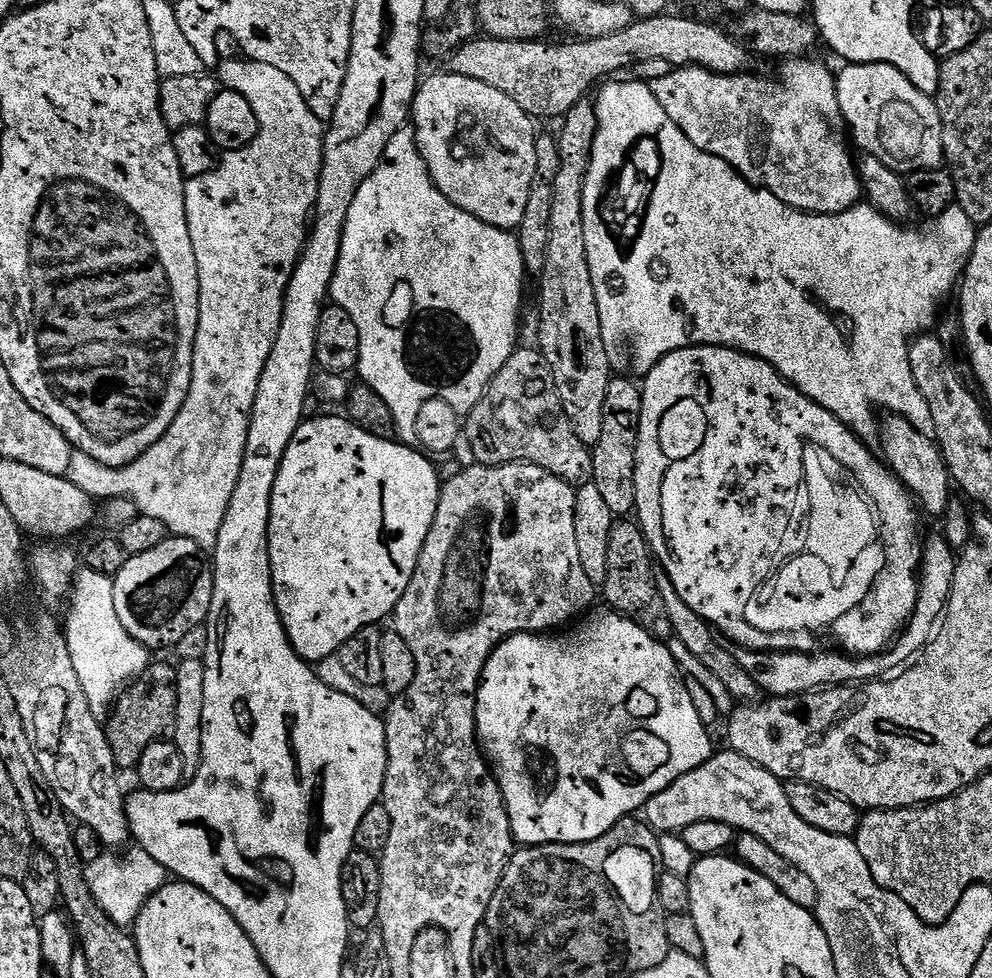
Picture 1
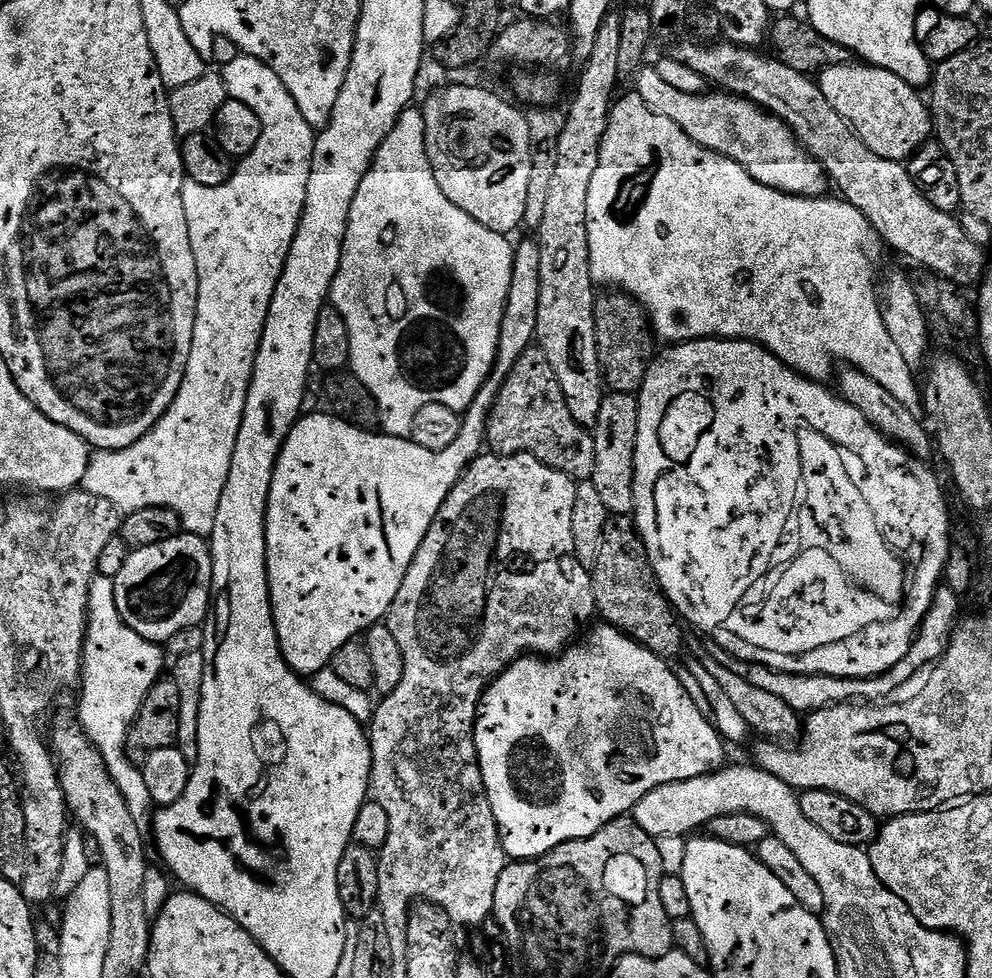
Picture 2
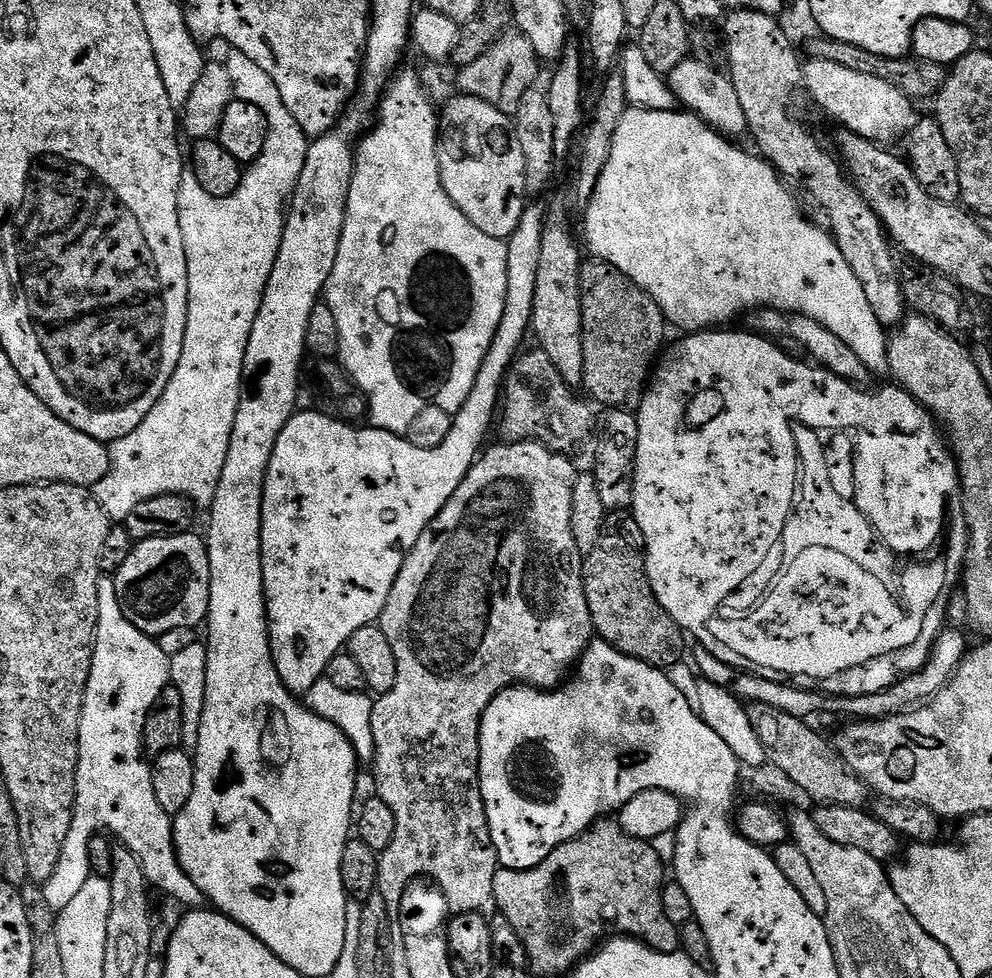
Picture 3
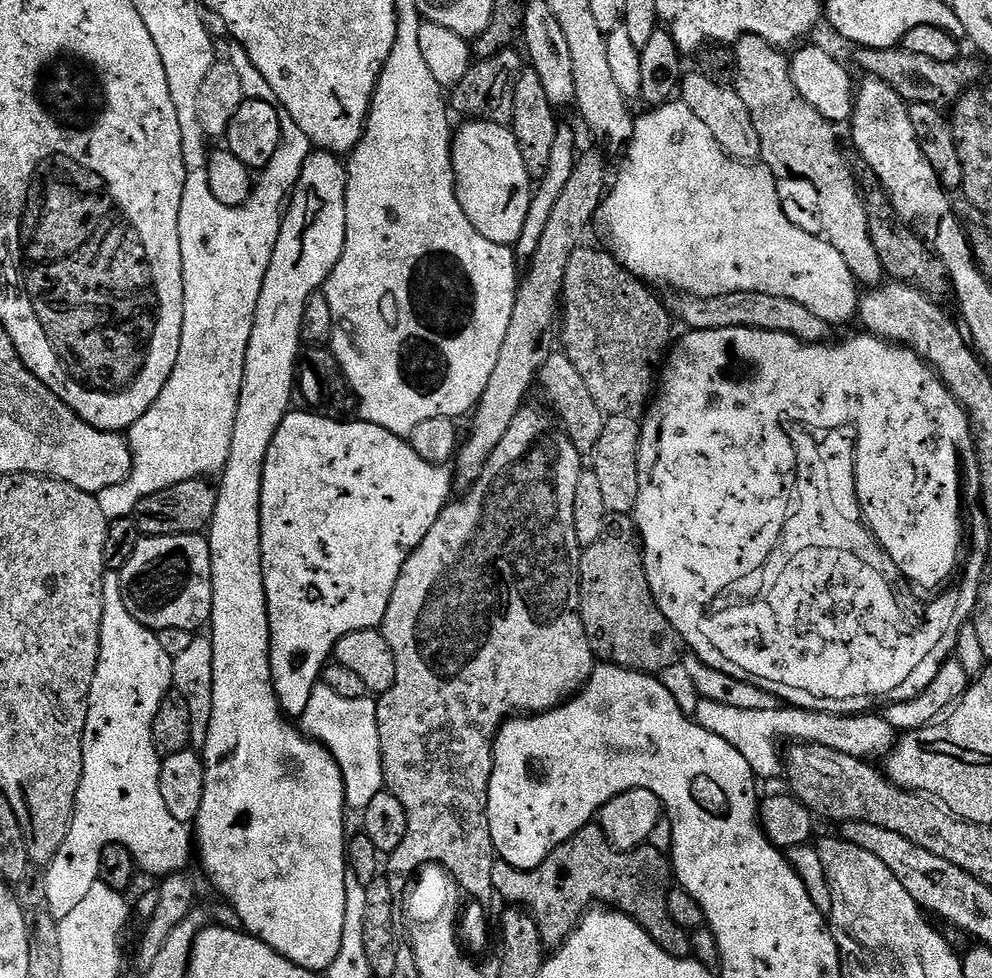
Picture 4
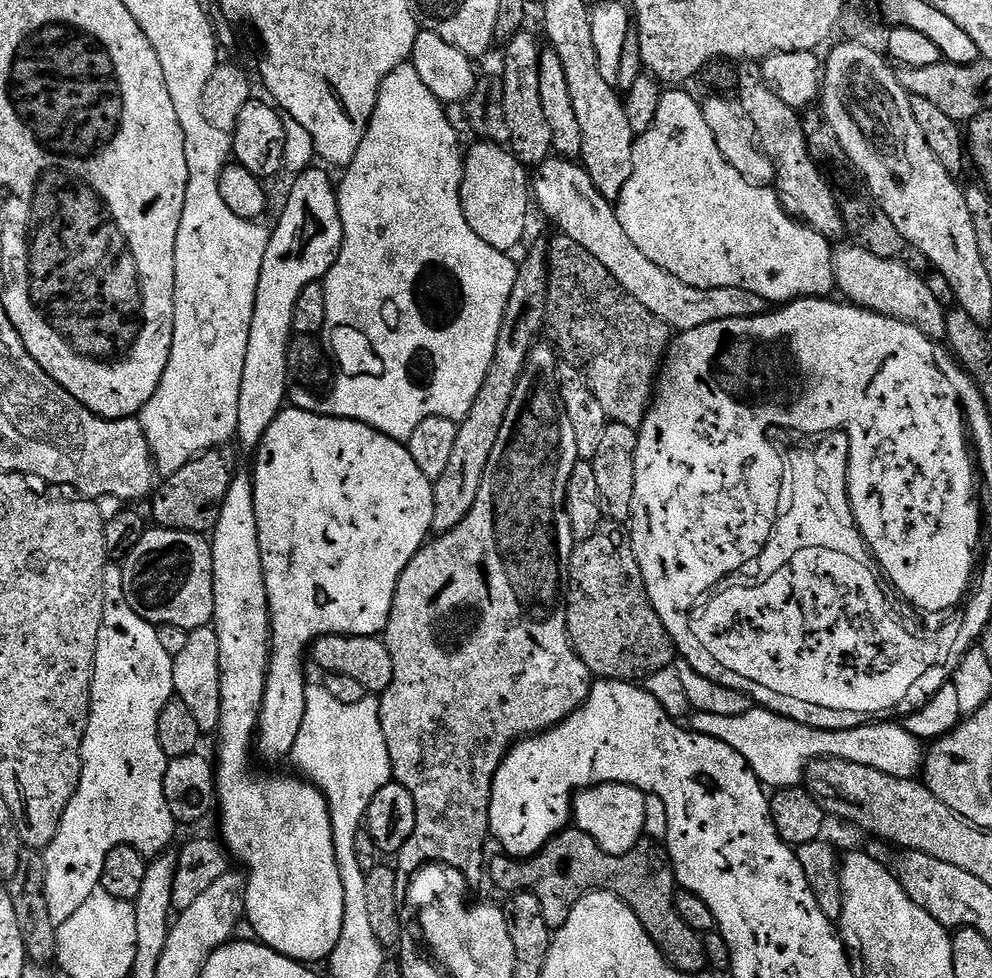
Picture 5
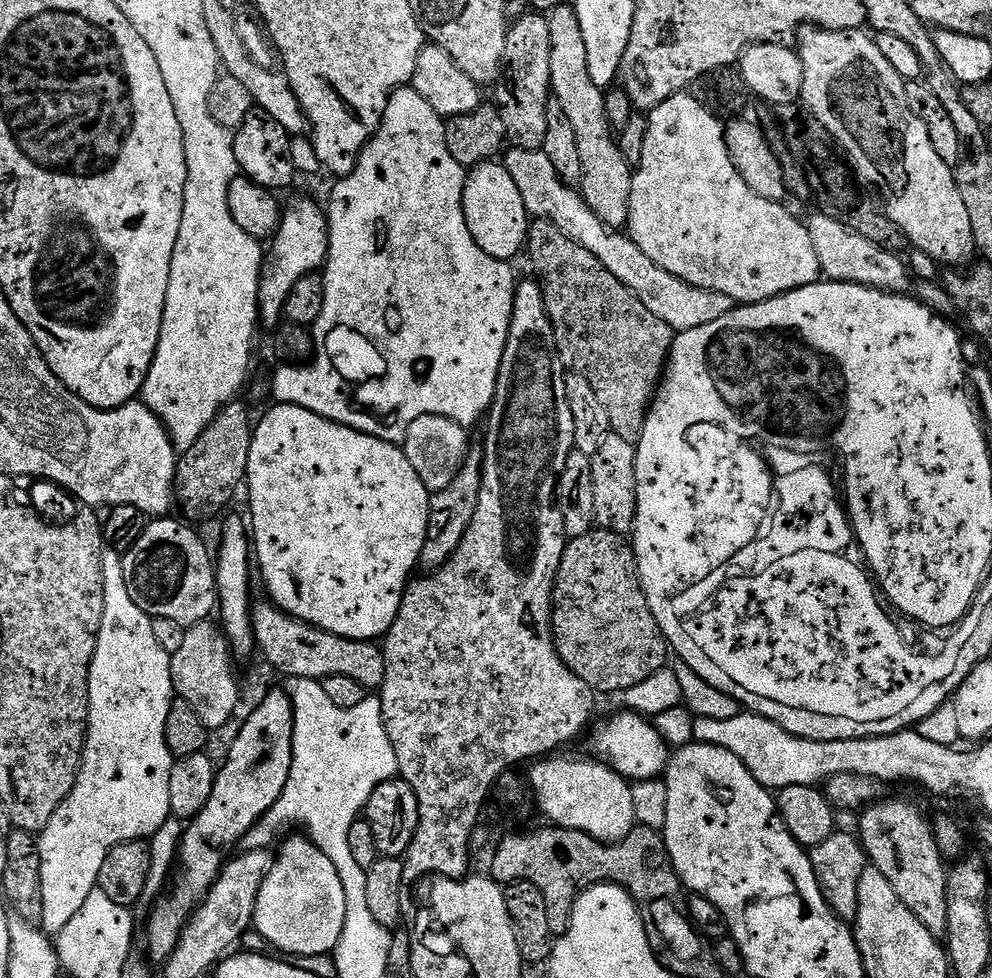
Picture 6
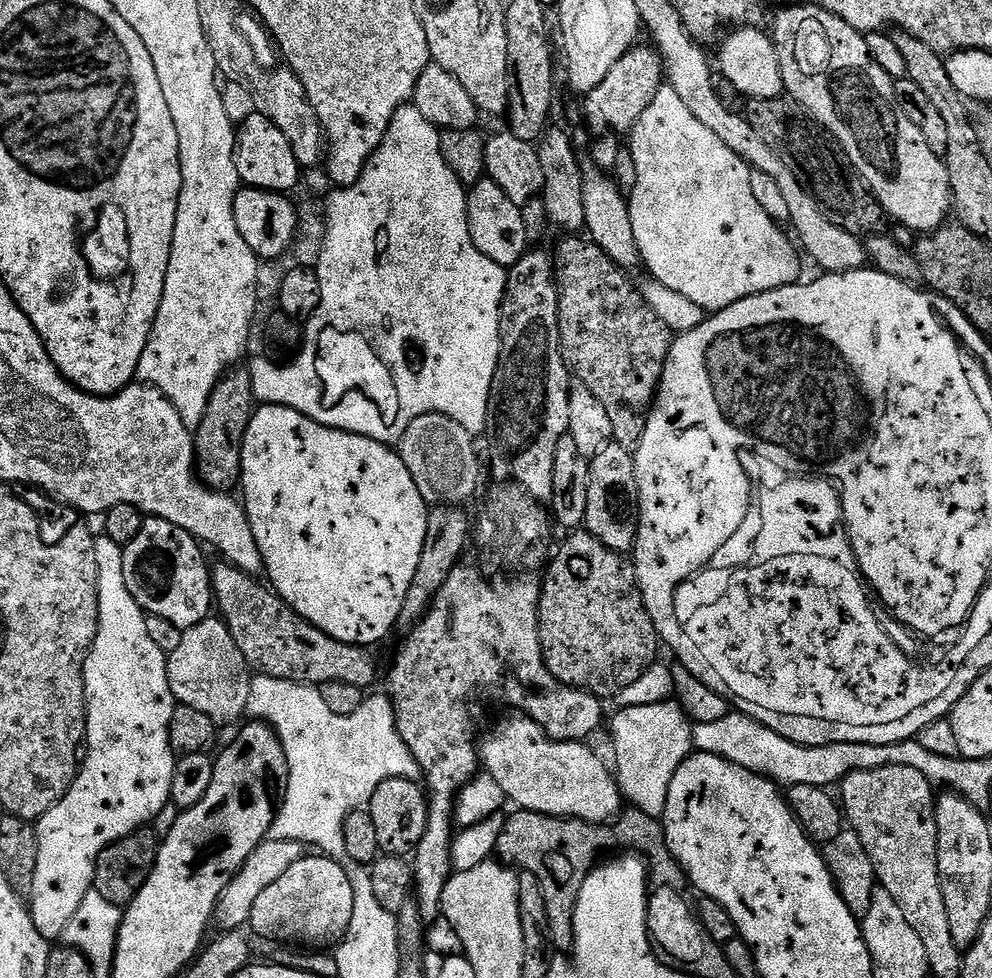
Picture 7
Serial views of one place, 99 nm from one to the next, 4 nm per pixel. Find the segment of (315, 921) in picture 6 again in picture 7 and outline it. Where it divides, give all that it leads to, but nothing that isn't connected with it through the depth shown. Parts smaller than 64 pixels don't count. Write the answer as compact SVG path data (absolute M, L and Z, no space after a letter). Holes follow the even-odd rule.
M308 854L294 862L274 886L262 890L254 902L250 928L268 940L331 949L343 940L350 918L354 918L354 886L350 886L343 863L323 854Z

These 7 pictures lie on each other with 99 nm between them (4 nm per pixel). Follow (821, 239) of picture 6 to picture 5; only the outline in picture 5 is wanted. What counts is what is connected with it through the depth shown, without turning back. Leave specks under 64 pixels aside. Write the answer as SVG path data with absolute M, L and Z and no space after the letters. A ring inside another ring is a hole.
M837 247L832 257L836 288L847 303L913 324L934 341L940 342L947 337L946 308L940 305L935 290L924 281L921 273L890 258L878 258L878 254L870 254L868 248L851 247Z

